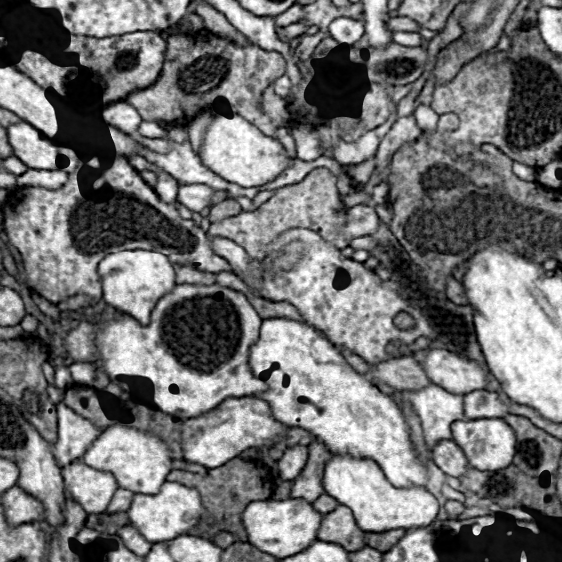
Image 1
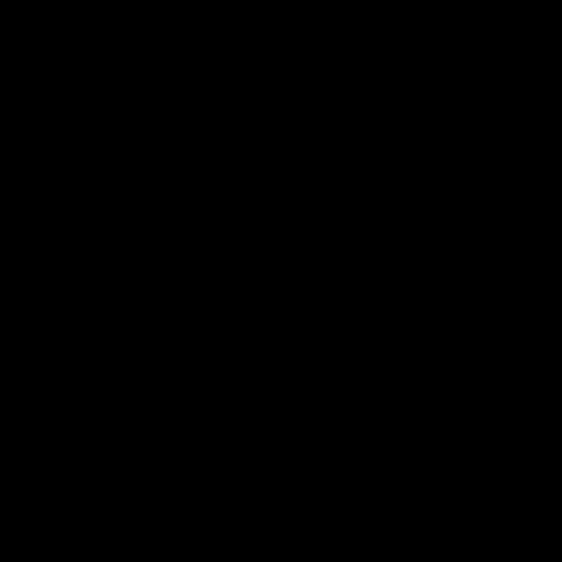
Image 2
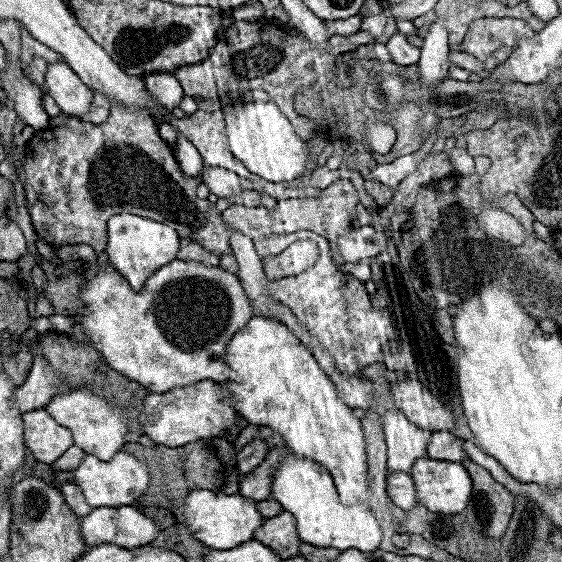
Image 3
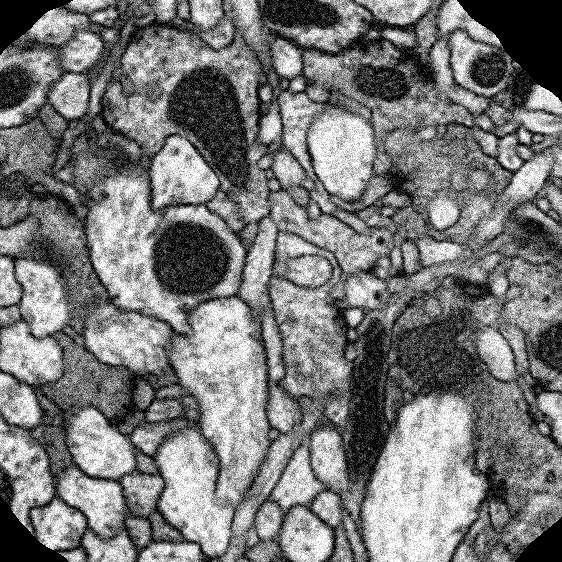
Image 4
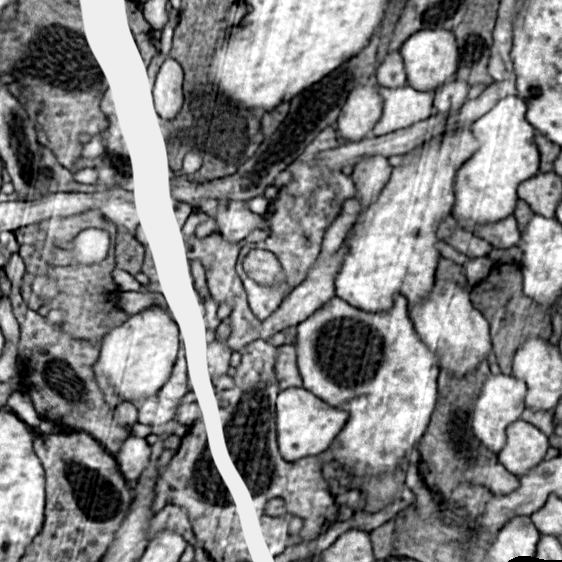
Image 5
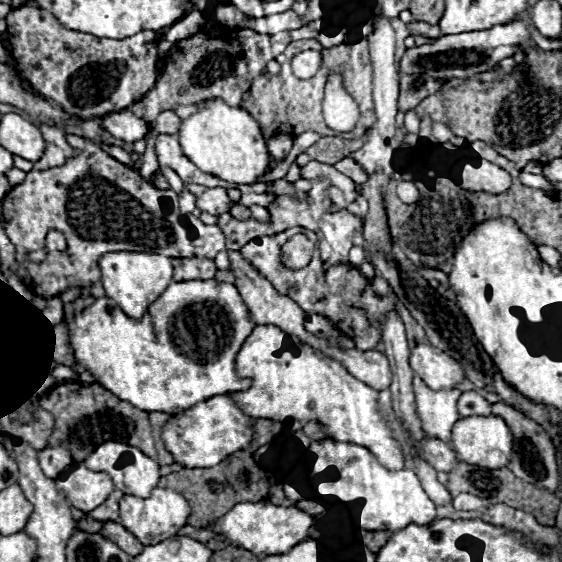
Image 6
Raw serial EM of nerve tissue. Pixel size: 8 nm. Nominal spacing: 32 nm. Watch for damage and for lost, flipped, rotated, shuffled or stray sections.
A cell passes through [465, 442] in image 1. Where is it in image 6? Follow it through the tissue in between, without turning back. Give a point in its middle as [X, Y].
[483, 441]

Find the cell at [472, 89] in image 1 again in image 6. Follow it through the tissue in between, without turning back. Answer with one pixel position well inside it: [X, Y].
[533, 114]

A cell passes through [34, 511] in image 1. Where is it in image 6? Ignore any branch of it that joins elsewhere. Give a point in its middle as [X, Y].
[11, 510]

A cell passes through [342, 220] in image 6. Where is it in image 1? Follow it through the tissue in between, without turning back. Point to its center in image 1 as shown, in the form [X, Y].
[363, 221]

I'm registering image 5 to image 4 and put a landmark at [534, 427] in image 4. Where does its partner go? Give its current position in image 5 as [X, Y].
[181, 8]

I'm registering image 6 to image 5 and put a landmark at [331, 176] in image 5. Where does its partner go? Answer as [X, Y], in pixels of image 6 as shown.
[377, 331]

